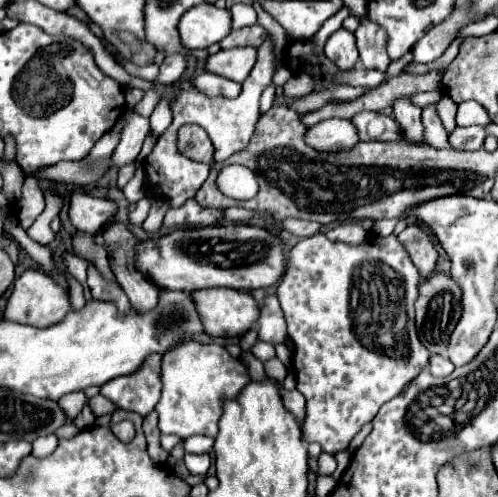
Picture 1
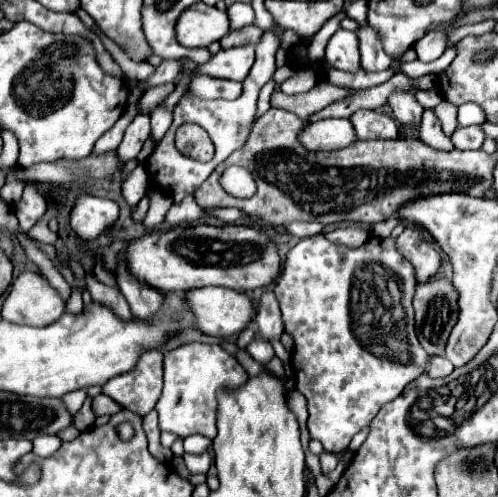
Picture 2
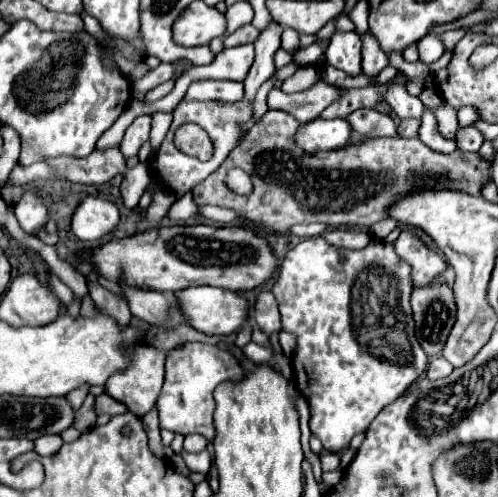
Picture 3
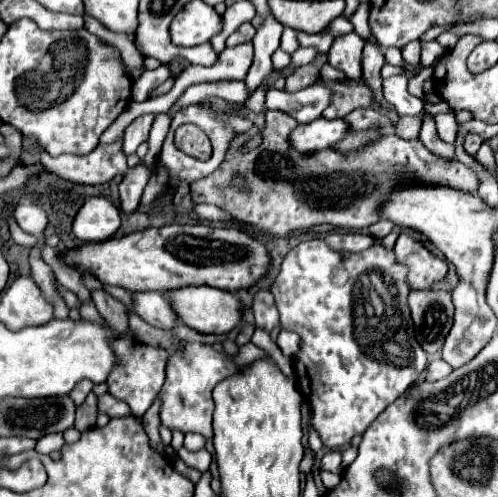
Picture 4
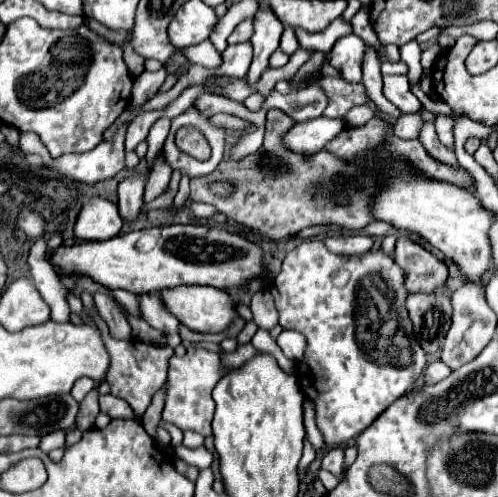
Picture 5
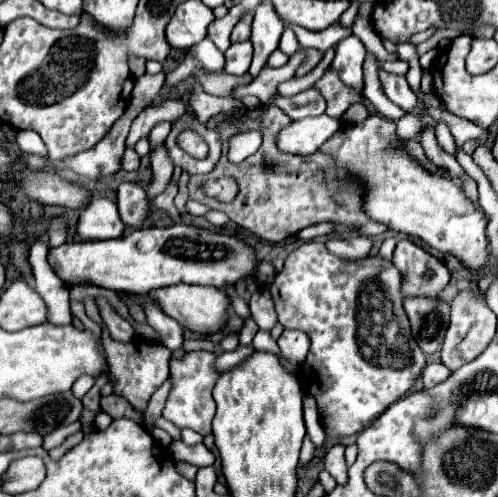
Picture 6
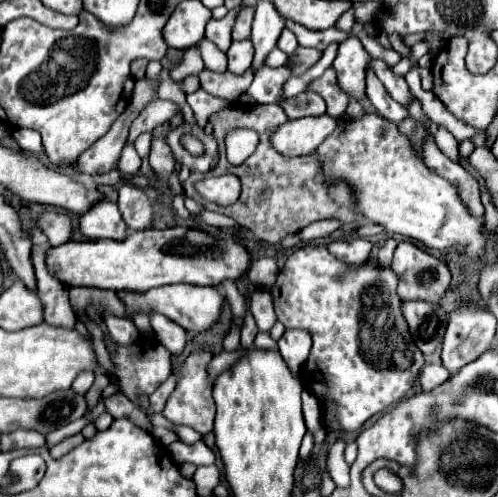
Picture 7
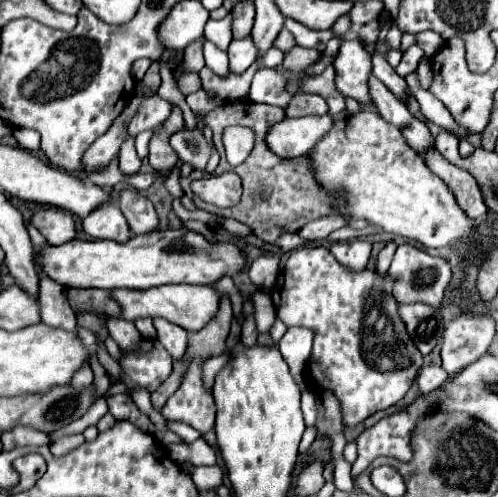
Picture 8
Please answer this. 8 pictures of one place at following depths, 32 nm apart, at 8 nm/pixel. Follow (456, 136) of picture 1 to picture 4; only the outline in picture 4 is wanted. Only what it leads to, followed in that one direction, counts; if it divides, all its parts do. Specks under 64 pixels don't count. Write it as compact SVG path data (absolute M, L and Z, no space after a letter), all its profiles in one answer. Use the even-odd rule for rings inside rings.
M468 132L466 136L464 136L464 150L468 152L468 154L476 154L478 152L478 148L480 148L480 144L482 144L482 138L478 136L478 134L474 134L474 132Z

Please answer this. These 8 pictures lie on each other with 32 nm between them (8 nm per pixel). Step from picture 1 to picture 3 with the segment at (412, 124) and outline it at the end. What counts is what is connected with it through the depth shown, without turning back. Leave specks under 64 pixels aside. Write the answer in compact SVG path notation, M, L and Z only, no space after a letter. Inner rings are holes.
M394 82L390 84L390 90L386 94L386 102L390 104L392 112L404 120L404 118L420 118L422 112L424 112L424 106L422 102L416 98L416 96L410 96L406 92L406 86L404 82Z

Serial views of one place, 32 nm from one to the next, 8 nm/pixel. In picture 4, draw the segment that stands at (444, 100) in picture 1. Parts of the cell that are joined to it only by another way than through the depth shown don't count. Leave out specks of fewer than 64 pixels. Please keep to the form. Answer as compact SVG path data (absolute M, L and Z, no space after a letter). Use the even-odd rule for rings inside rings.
M454 110L450 112L438 112L434 116L436 126L438 126L438 134L444 142L454 142Z

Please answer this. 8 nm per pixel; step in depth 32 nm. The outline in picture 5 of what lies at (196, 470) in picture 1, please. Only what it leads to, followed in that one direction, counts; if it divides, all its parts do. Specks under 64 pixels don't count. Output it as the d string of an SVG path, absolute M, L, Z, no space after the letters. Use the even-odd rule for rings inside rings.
M178 446L178 448L174 448L174 454L180 458L180 460L184 460L186 464L190 464L190 466L196 466L196 468L200 468L200 470L204 470L204 468L208 468L210 464L212 464L212 454L202 446L202 448L196 448L196 450L190 450L190 448L186 448L186 446Z

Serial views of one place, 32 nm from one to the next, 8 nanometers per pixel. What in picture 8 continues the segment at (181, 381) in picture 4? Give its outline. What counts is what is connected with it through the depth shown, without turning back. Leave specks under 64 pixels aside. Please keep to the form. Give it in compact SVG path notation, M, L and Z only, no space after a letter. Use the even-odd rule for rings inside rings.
M192 358L178 390L168 398L162 414L166 420L184 422L196 428L200 434L206 434L214 428L214 398L212 392L204 386L202 364L206 358Z

